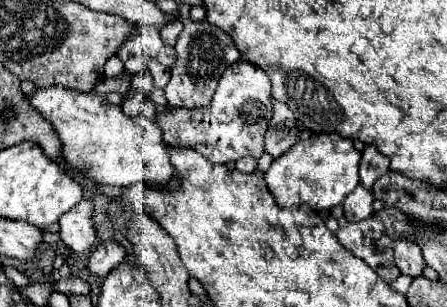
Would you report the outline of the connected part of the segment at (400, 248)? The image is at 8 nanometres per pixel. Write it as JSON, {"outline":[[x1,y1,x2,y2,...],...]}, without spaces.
{"outline":[[382,237,377,241,377,249,383,251,386,248,393,248,395,264,397,264,401,274,417,278,427,268,425,258,421,256,421,248,417,244,413,244,413,242,407,240,394,241,391,238]]}

